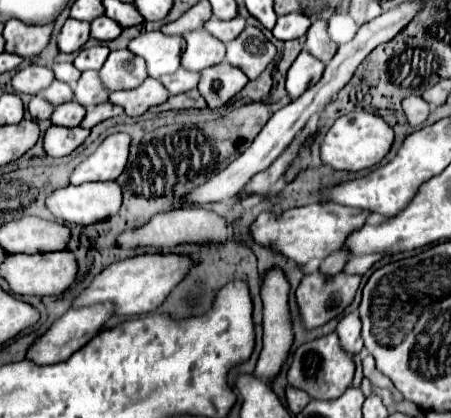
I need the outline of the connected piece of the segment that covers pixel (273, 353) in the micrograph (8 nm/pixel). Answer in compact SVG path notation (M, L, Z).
M270 267L262 279L262 303L264 303L264 347L256 365L254 375L266 383L274 381L288 359L292 341L294 341L294 331L292 331L292 317L290 317L290 307L288 307L288 291L290 291L290 281L286 279L284 271L280 267Z

